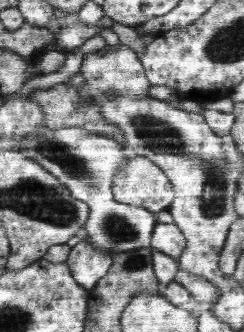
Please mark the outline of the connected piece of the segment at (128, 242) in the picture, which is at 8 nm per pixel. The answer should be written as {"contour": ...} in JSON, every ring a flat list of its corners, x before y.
{"contour":[[56,128,26,133,23,140,20,140,20,154,56,176,73,197,88,203,91,216,81,231,81,236,87,236,88,243,116,255,151,246,152,232,159,223,158,214,142,207,116,202,113,198,113,176,130,156,124,146,107,136,94,134,83,128]]}

